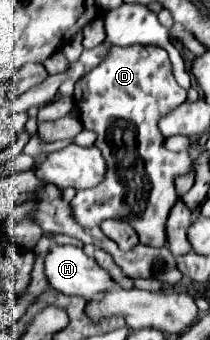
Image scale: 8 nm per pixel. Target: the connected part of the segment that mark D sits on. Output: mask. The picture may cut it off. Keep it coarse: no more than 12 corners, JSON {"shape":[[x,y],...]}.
{"shape":[[111,46],[75,82],[103,182],[71,200],[83,228],[127,218],[165,246],[189,152],[157,126],[187,100],[167,52]]}

